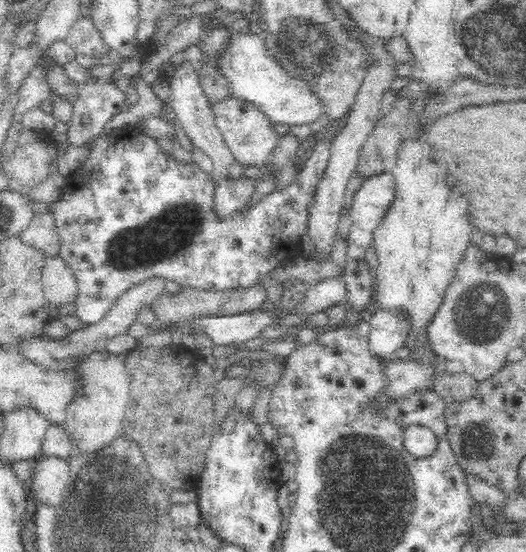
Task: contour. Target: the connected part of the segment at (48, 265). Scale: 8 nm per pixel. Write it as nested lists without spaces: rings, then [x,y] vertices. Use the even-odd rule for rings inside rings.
[[[60,255],[46,256],[40,266],[40,287],[46,301],[57,308],[77,298],[76,278]]]

